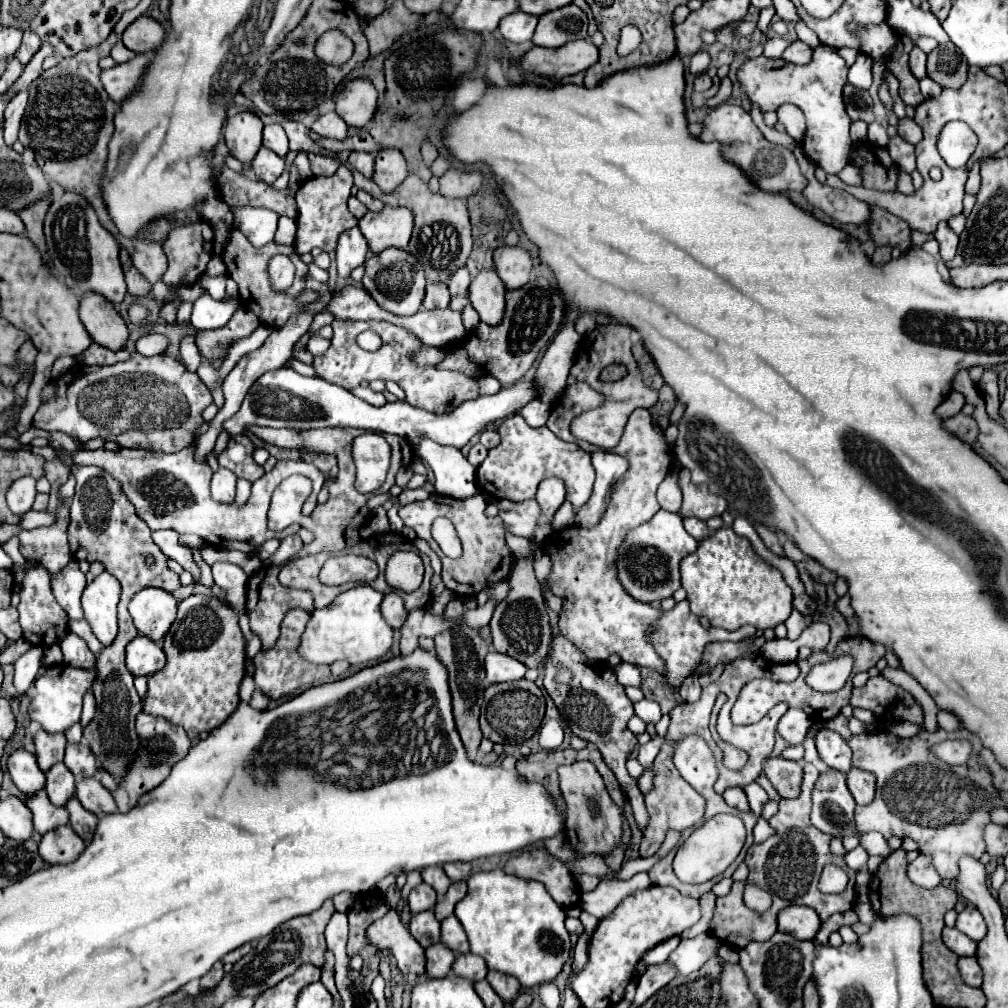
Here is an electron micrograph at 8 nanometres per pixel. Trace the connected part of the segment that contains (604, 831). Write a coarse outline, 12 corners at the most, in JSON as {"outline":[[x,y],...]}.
{"outline":[[590,762],[560,766],[566,840],[580,856],[622,844],[622,810]]}

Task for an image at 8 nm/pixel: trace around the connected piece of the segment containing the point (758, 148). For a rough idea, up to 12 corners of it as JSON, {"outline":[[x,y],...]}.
{"outline":[[742,106],[704,118],[702,142],[722,142],[762,192],[800,192],[796,156],[770,144]]}

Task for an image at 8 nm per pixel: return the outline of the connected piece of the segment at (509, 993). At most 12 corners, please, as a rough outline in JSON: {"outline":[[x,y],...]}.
{"outline":[[488,970],[494,992],[512,1002],[520,982],[508,974]]}

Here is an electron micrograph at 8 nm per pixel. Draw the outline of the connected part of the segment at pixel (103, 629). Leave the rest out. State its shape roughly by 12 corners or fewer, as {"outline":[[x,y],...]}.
{"outline":[[110,572],[82,594],[84,618],[110,646],[118,634],[120,584]]}

